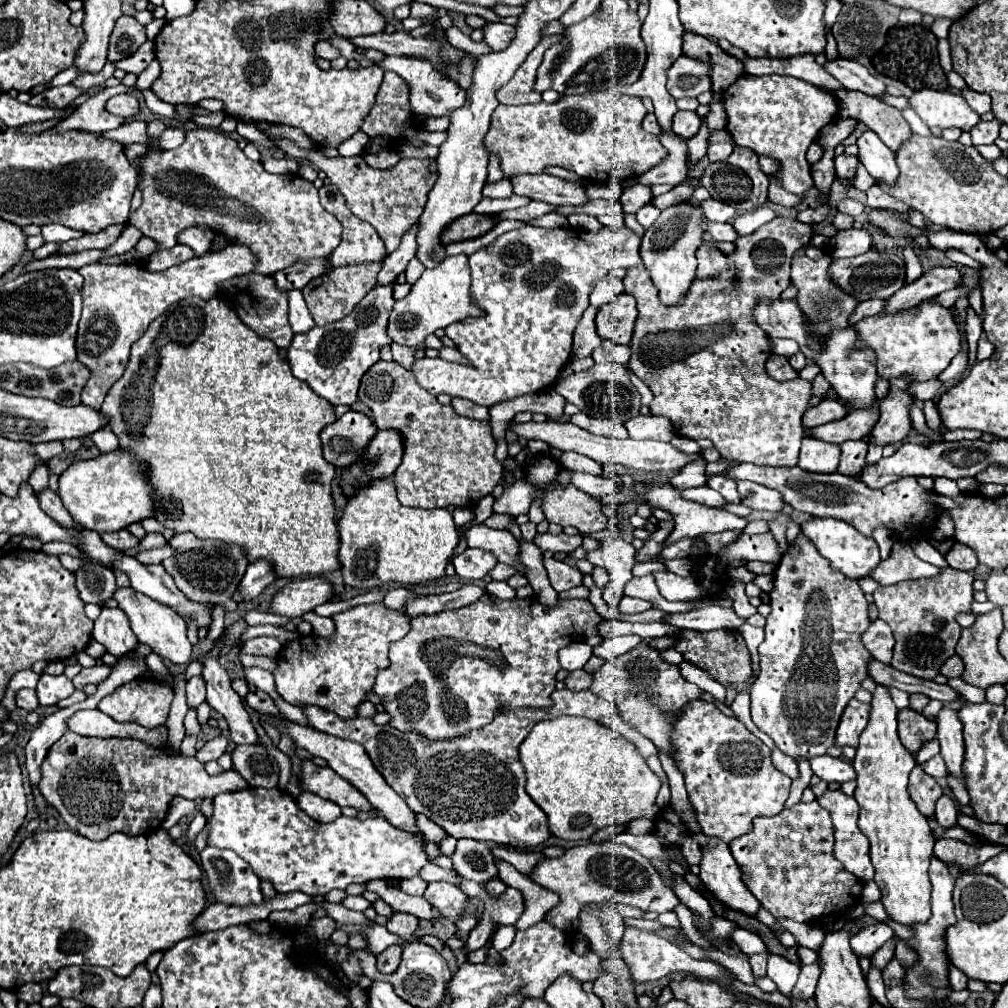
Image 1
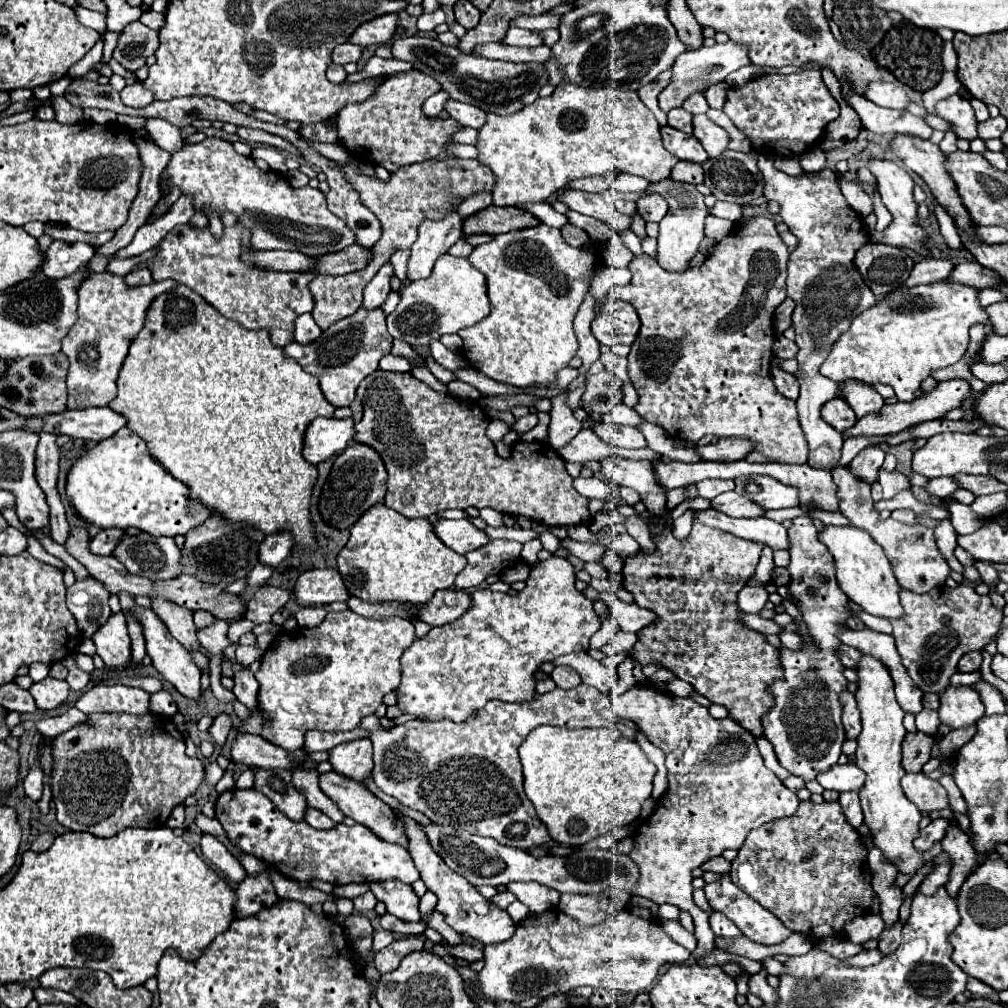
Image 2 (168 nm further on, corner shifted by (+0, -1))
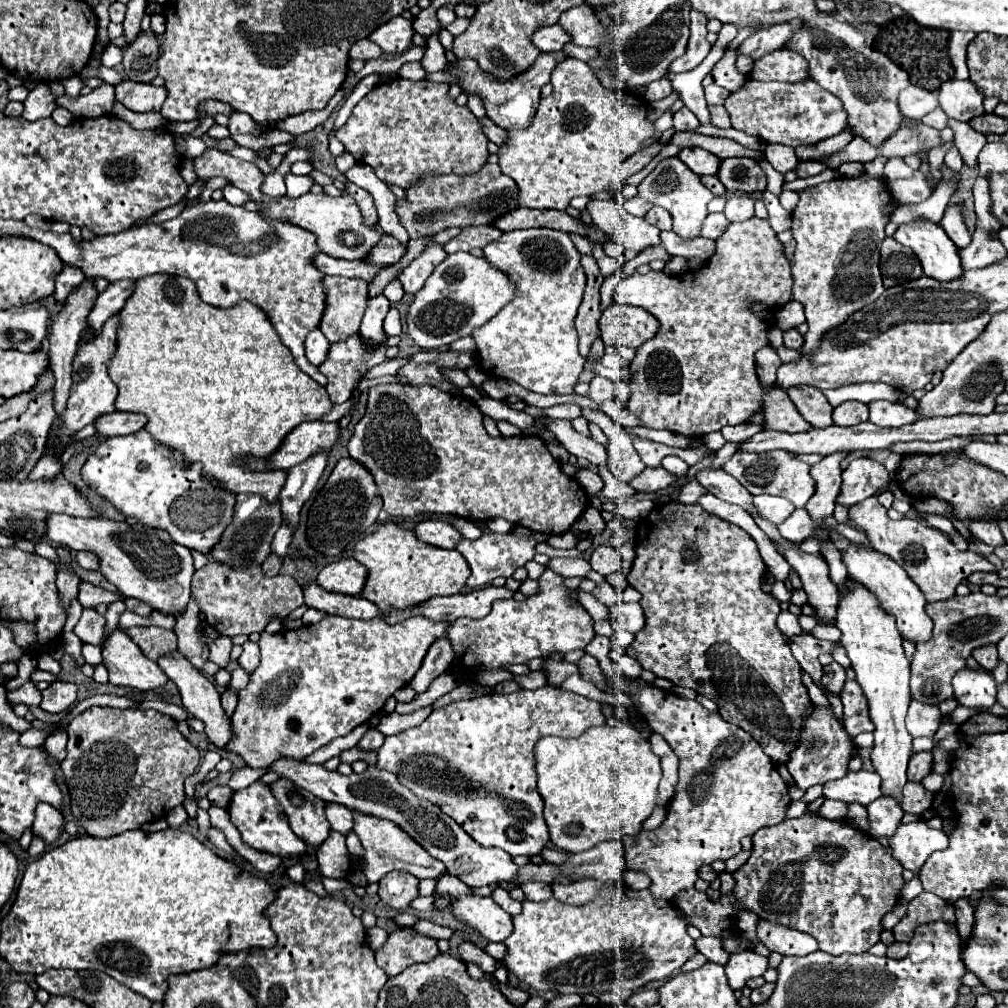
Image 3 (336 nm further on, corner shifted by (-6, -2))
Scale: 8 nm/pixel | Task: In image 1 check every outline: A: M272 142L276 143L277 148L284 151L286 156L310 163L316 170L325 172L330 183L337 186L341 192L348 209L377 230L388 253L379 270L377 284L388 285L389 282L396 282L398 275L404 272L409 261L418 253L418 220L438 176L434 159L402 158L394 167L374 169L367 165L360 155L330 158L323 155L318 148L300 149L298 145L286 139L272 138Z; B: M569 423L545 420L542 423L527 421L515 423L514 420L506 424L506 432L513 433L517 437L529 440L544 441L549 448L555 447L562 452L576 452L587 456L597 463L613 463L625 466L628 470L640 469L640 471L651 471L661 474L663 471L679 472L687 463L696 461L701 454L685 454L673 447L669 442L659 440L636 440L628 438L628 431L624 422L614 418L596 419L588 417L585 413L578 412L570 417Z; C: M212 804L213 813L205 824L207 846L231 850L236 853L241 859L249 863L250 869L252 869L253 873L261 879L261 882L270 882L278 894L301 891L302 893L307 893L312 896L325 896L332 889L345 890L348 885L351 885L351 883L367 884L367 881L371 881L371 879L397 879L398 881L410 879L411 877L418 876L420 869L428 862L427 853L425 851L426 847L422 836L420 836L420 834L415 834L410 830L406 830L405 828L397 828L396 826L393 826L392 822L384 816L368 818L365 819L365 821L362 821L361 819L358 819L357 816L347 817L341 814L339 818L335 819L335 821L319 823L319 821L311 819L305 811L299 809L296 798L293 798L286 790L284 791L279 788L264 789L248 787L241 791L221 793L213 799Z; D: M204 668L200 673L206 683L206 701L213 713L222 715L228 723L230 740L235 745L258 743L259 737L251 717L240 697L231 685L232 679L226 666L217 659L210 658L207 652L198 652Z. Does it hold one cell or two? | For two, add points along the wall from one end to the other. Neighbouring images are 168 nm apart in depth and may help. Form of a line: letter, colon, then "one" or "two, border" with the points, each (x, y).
A: two, border (417, 222), (400, 237), (399, 243), (388, 253)
B: two, border (570, 422), (597, 435), (627, 438)
C: one
D: one

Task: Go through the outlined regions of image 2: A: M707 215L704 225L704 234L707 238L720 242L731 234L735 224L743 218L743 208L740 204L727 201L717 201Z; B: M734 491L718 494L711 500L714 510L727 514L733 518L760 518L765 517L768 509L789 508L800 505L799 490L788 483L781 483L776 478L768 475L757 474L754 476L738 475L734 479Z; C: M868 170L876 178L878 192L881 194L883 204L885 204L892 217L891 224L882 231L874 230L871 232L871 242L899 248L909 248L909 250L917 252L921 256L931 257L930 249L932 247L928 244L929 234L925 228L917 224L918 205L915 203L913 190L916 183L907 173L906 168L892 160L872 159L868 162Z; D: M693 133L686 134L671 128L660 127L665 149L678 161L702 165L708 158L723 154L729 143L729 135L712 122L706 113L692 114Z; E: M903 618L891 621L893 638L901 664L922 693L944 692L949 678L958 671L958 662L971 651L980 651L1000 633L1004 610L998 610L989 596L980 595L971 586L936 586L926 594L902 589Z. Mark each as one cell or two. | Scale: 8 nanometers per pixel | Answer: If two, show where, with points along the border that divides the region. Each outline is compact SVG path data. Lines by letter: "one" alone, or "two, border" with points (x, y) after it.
A: two, border (709, 213), (729, 219), (735, 223)
B: two, border (733, 491), (746, 494), (766, 508)
C: one
D: two, border (693, 133), (701, 145), (709, 157)
E: one

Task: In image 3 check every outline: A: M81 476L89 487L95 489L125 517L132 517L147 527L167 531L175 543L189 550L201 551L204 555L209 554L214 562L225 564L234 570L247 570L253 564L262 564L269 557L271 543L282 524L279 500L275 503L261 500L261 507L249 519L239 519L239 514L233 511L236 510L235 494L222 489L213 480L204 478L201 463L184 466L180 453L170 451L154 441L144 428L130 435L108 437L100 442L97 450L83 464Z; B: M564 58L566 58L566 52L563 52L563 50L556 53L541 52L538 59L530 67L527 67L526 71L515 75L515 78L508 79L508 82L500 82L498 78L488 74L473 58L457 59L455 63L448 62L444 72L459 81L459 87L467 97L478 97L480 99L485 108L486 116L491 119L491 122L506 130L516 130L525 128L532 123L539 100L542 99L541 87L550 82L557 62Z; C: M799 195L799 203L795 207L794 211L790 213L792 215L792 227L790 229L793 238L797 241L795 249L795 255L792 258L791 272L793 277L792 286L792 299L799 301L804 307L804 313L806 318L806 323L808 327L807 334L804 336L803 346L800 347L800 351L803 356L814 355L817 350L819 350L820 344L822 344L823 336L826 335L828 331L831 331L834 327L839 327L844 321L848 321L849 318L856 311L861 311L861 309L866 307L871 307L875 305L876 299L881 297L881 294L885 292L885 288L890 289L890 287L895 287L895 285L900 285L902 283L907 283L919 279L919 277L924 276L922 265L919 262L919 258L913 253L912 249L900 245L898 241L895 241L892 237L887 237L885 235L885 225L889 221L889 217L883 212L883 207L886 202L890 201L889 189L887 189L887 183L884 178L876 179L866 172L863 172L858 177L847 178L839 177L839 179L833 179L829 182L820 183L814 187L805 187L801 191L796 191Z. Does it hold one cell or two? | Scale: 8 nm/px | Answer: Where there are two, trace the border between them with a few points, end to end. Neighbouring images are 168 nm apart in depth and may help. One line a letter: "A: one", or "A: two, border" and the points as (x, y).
A: two, border (236, 514), (231, 518), (218, 540), (207, 553)
B: one
C: two, border (886, 236), (879, 246), (878, 263), (882, 284), (885, 287)

